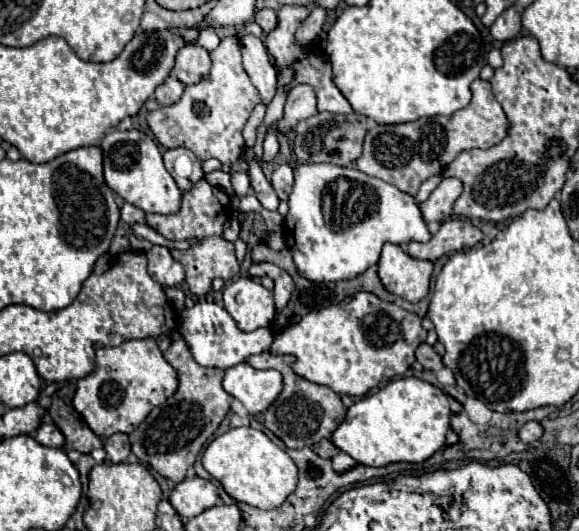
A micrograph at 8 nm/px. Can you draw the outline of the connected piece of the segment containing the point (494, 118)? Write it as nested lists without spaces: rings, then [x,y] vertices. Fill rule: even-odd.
[[[477,78],[471,84],[471,92],[473,98],[469,106],[457,110],[451,116],[431,116],[407,124],[375,126],[367,132],[363,154],[359,160],[355,160],[353,168],[381,178],[397,186],[401,192],[415,196],[421,182],[425,182],[433,174],[441,174],[443,168],[449,166],[459,152],[471,148],[491,148],[499,144],[507,136],[507,118],[501,104],[493,96],[491,84]]]

